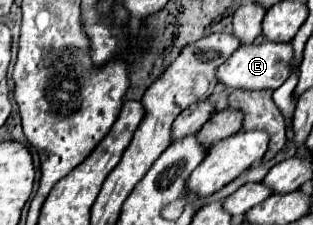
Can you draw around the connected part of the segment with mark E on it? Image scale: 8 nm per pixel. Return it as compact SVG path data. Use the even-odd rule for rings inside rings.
M263 41L261 45L241 45L223 67L217 71L219 83L223 83L229 89L271 89L275 91L279 85L285 83L285 79L295 69L295 55L291 43L273 43Z

